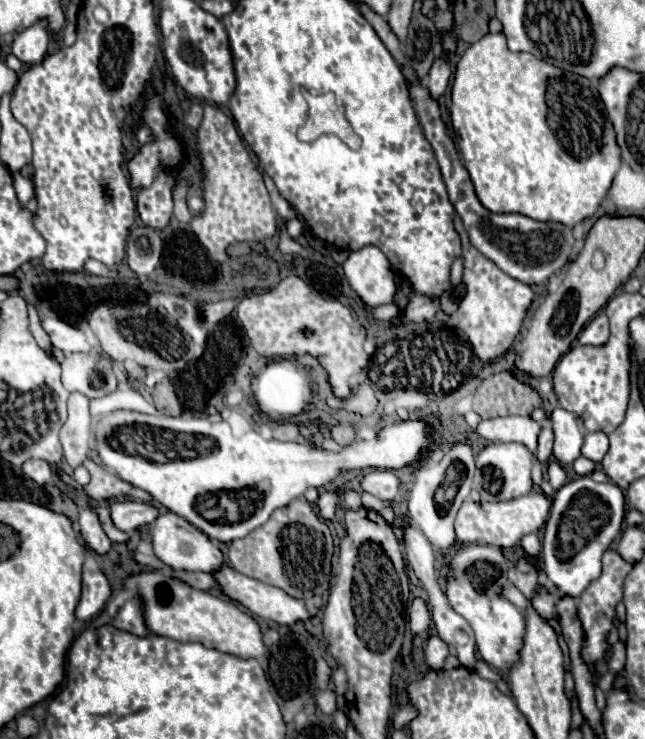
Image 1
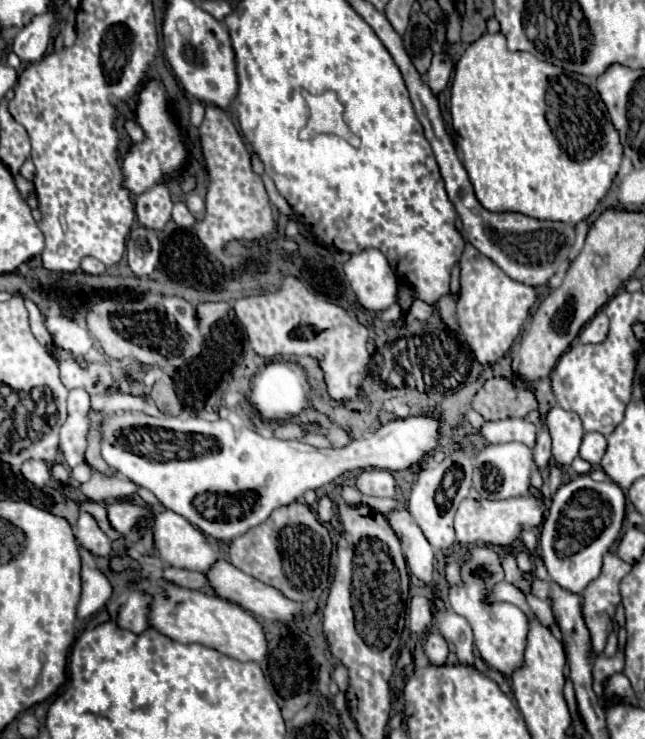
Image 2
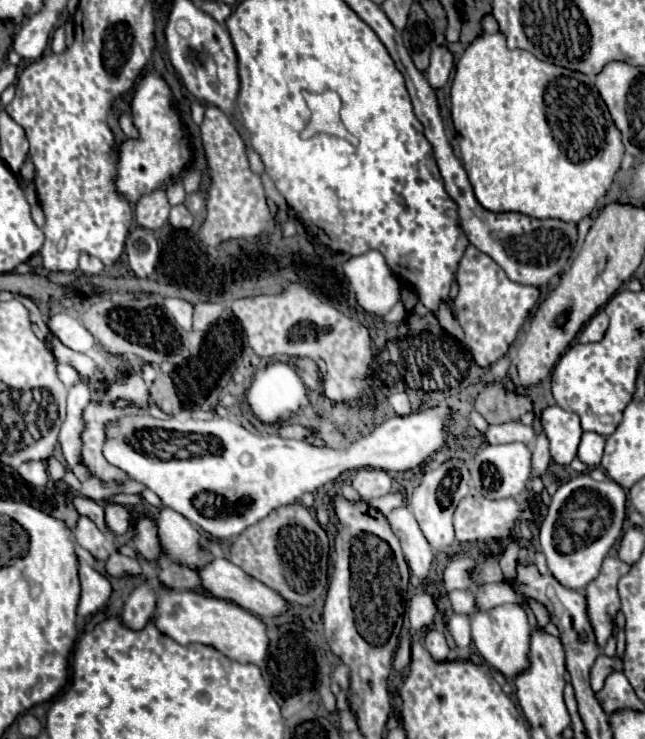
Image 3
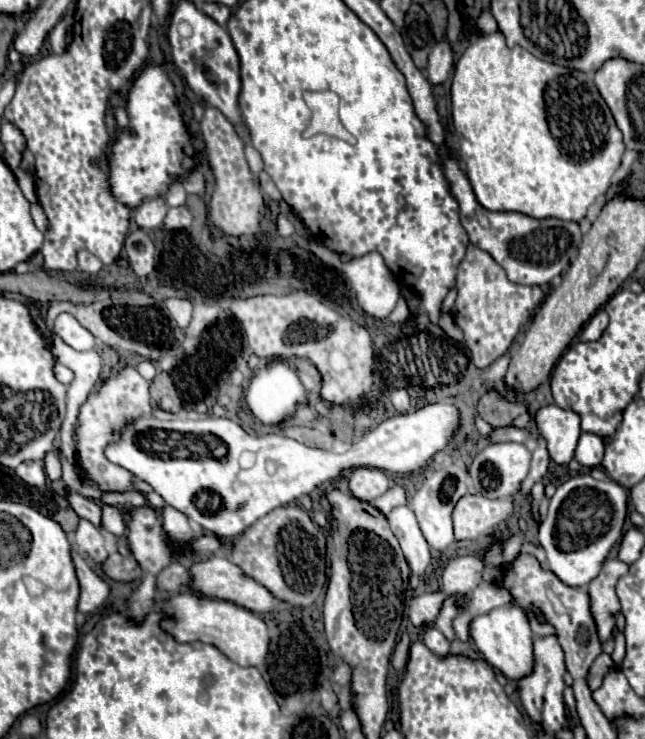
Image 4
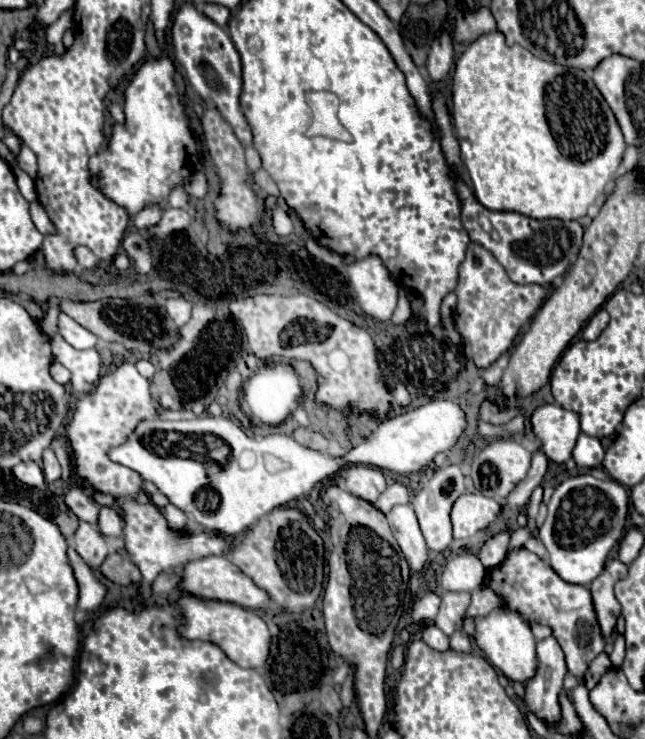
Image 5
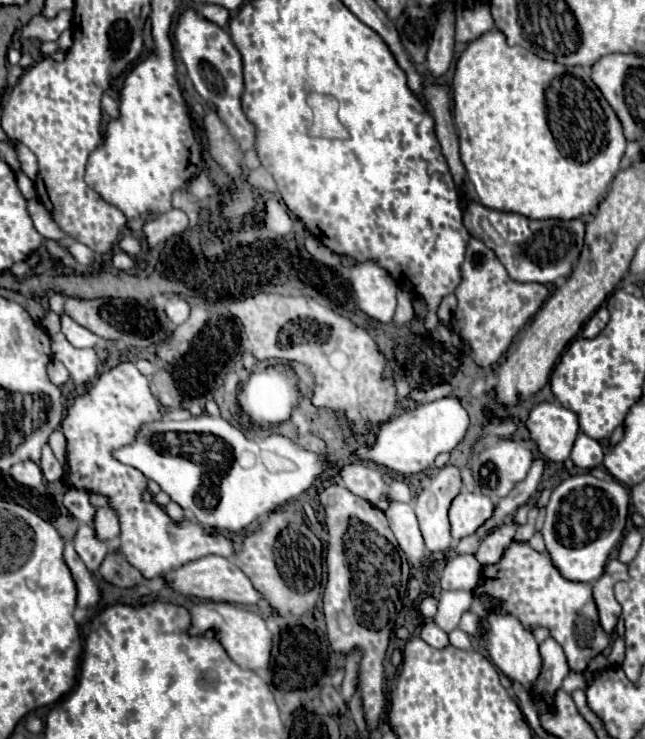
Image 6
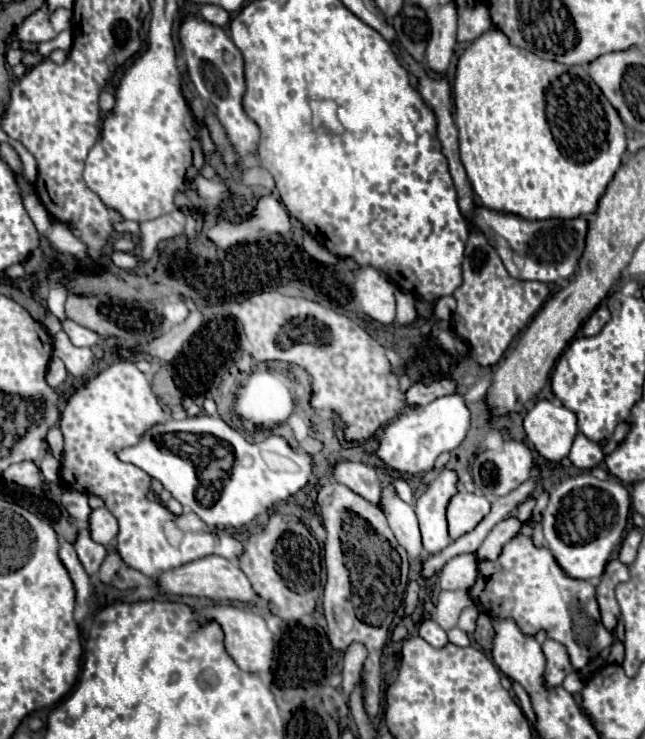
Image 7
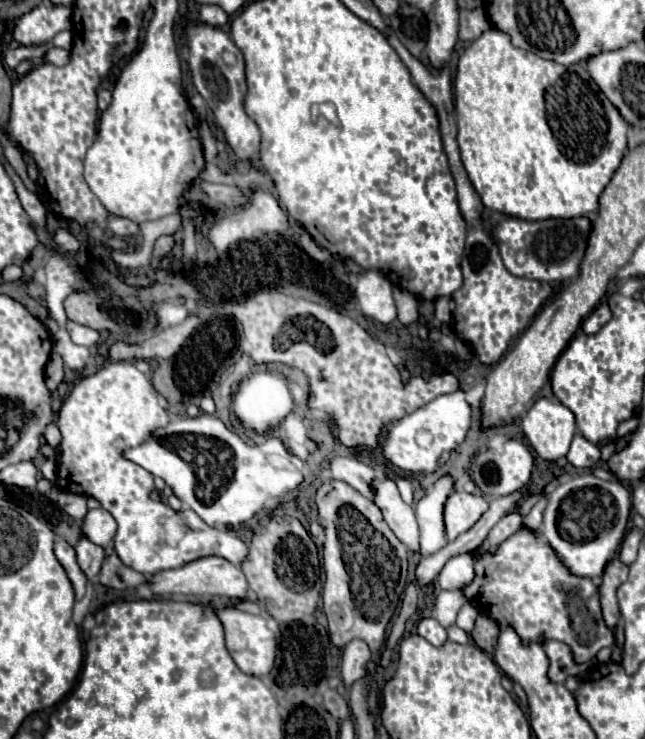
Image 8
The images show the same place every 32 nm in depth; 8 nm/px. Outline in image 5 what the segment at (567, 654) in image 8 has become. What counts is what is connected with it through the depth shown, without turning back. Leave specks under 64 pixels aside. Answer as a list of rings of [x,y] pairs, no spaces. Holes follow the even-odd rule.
[[[554,636],[538,642],[538,658],[538,672],[526,682],[526,704],[540,720],[556,722],[560,718],[558,694],[562,692],[562,680],[568,668]]]

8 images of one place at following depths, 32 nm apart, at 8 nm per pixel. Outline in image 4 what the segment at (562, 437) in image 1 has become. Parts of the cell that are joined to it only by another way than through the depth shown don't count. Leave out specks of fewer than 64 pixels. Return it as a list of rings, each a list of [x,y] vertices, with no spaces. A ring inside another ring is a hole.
[[[556,404],[544,406],[534,414],[540,438],[546,440],[550,458],[556,464],[568,464],[574,458],[576,440],[580,438],[580,416]]]

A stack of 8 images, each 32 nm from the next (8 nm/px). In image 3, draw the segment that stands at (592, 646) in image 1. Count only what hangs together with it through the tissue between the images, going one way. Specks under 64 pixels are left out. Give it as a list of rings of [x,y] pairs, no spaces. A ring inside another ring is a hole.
[[[604,558],[602,570],[598,578],[594,578],[586,586],[586,598],[588,598],[588,616],[592,620],[596,642],[600,646],[606,644],[614,630],[614,616],[620,610],[620,598],[616,592],[618,580],[628,574],[628,564],[624,564],[620,558]]]

